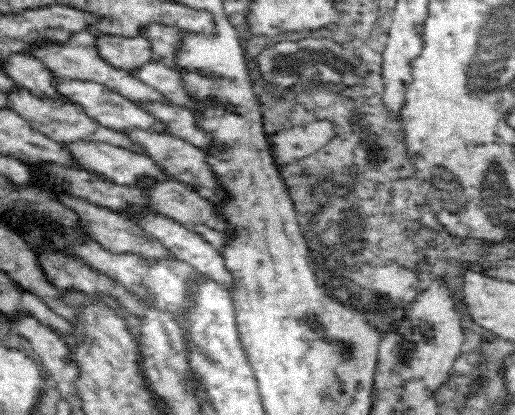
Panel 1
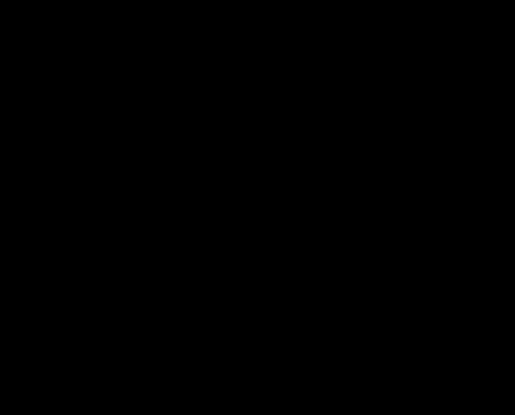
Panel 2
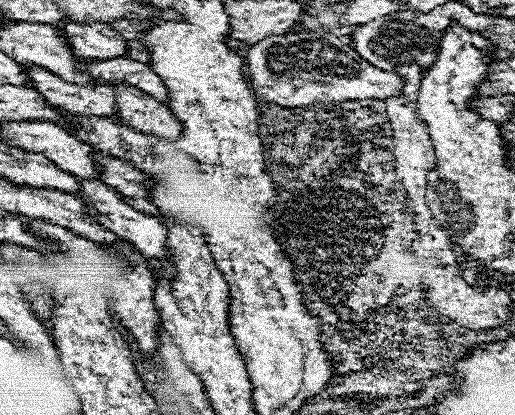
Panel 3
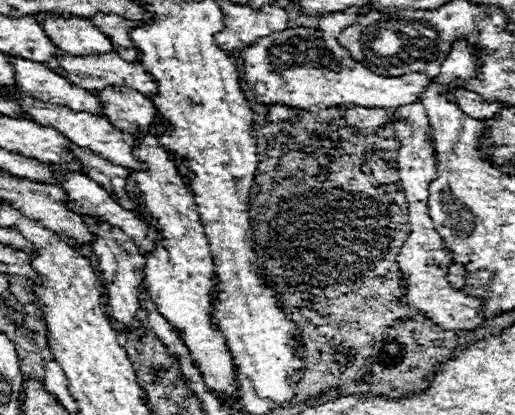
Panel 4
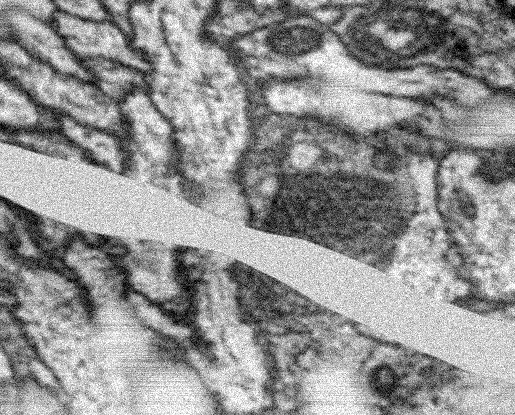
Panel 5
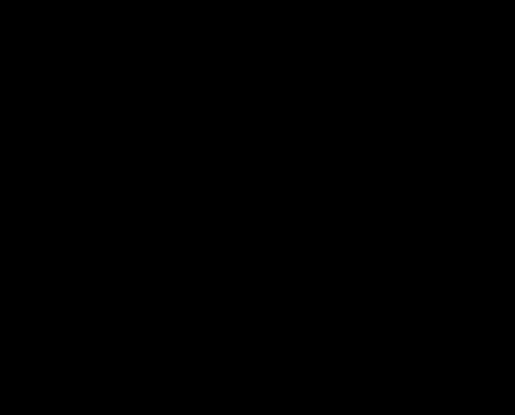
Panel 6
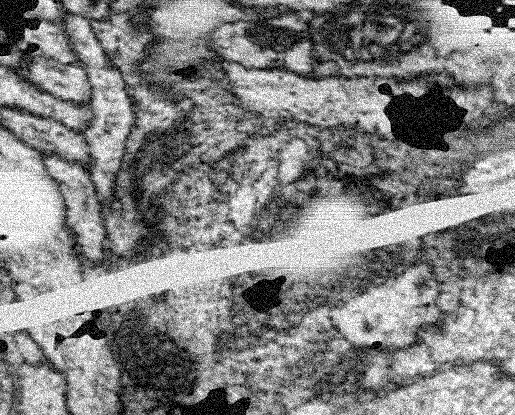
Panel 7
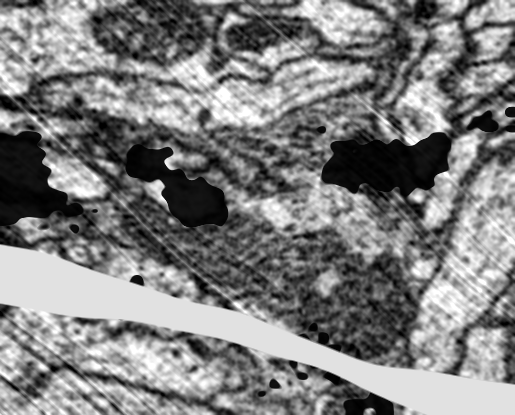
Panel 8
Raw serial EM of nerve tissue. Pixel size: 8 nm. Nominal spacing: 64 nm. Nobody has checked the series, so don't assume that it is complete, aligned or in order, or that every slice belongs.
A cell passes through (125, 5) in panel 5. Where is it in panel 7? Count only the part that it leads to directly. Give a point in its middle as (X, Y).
(90, 1)

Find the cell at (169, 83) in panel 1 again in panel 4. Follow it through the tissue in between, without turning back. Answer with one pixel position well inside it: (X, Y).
(94, 72)

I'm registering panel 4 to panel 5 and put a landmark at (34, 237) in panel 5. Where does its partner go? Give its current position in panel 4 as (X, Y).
(45, 197)

